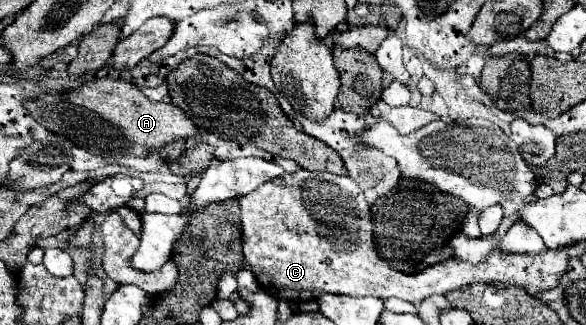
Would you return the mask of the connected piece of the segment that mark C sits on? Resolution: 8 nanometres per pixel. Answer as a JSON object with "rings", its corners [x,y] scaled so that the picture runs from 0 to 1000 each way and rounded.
{"rings":[[[510,520],[503,532],[486,532],[459,563],[449,563],[425,600],[408,606],[411,631],[411,748],[415,748],[415,785],[425,809],[432,846],[439,852],[439,871],[449,895],[473,920],[486,920],[493,932],[503,926],[503,938],[538,926],[551,902],[585,902],[599,914],[677,914],[688,926],[698,926],[705,938],[715,938],[732,908],[756,908],[770,889],[783,889],[800,871],[841,871],[852,883],[882,877],[892,883],[899,902],[916,908],[916,895],[940,889],[954,871],[957,846],[968,834],[968,766],[930,766],[916,785],[838,785],[828,809],[807,822],[797,809],[787,809],[780,797],[763,797],[746,815],[735,815],[732,828],[722,828],[708,846],[691,846],[684,834],[664,828],[664,822],[640,822],[637,797],[637,686],[633,686],[633,649],[619,606],[619,588],[613,569],[589,538],[568,538],[558,526],[524,526]]]}

